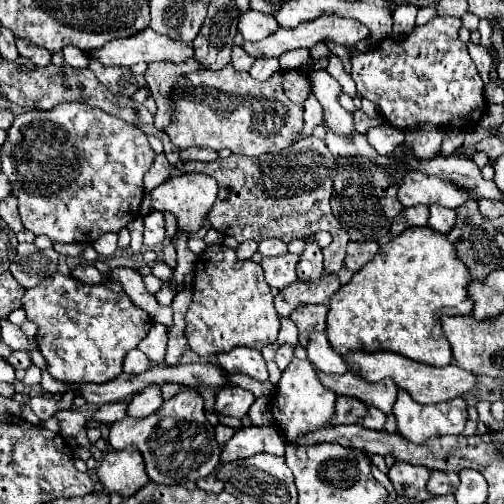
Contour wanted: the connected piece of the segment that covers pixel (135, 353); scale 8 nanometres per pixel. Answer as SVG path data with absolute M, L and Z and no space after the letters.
M132 349L128 351L126 359L124 359L124 373L144 373L150 369L150 359L140 351L140 349Z

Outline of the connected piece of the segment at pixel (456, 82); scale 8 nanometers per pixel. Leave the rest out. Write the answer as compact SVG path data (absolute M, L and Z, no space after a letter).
M436 17L422 27L414 27L408 37L388 37L380 41L376 49L358 51L356 47L348 47L352 77L356 81L358 93L370 99L378 107L380 115L396 129L410 129L420 123L434 127L456 127L462 131L470 129L474 123L480 121L486 107L486 99L482 95L484 81L466 51L466 43L462 43L458 37L460 25L460 19L456 17Z

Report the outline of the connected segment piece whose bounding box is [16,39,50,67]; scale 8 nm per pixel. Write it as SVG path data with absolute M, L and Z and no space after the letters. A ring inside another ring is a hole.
M18 39L18 41L16 41L16 47L18 47L18 51L20 51L20 57L32 61L32 63L38 65L38 67L46 67L46 65L50 63L50 53L48 53L46 49L42 49L42 47L32 45L30 41Z

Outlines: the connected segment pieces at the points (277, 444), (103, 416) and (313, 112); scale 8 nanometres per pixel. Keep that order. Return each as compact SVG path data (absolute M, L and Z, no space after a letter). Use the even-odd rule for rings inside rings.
M276 425L242 427L222 447L222 461L230 463L236 459L246 459L246 457L252 457L262 451L274 453L274 455L284 455L284 435L280 435Z
M120 401L120 403L106 403L102 405L96 413L94 413L94 421L104 421L104 423L114 423L114 421L120 421L124 417L128 417L128 401Z
M310 95L306 99L306 105L304 105L304 126L300 133L301 138L311 136L314 127L322 123L322 115L324 115L322 111L324 111L324 107L320 107L320 101L314 99L314 95Z

